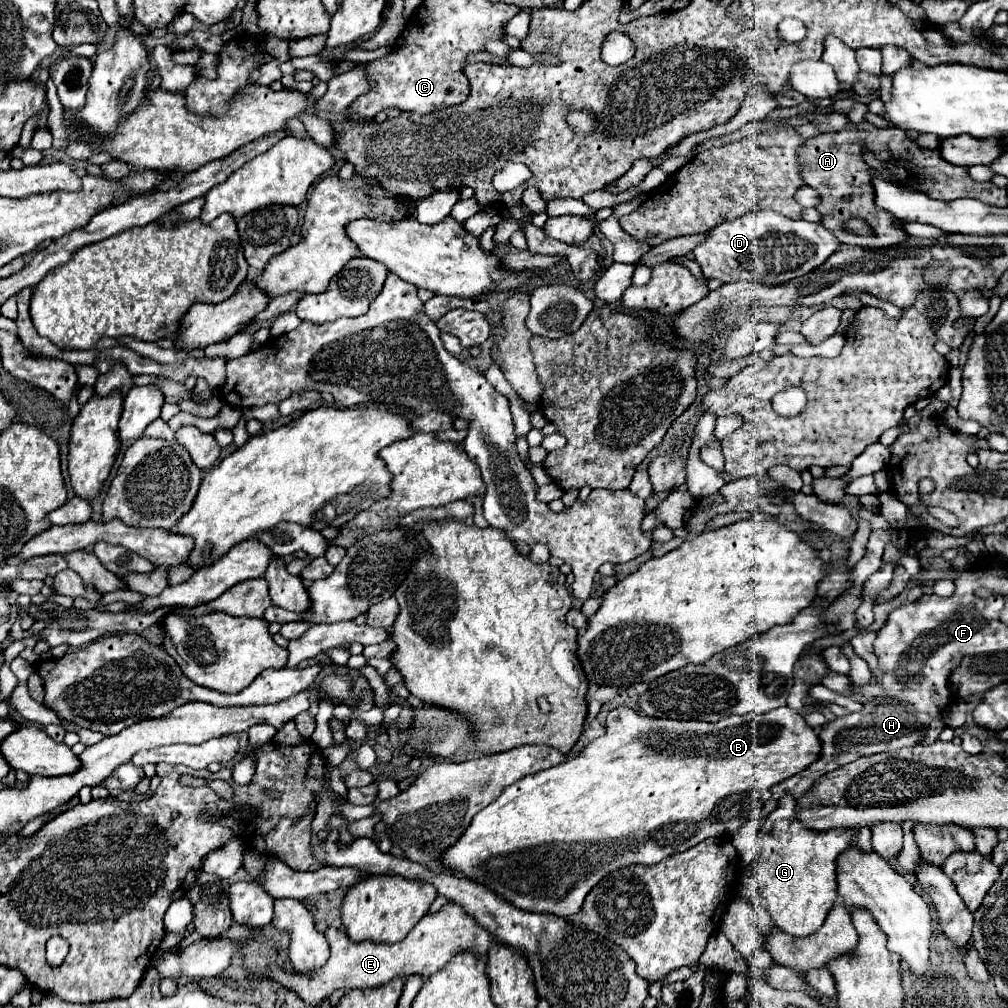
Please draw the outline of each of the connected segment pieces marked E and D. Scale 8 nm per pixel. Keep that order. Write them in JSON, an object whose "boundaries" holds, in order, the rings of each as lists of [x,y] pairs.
{"boundaries":[[[[447,903],[439,913],[425,915],[403,941],[399,943],[375,943],[375,941],[351,941],[345,931],[339,931],[335,927],[329,927],[325,931],[325,937],[329,941],[331,955],[327,963],[317,971],[285,971],[281,967],[267,967],[261,977],[277,981],[279,985],[291,989],[297,993],[307,1005],[317,1007],[325,997],[329,997],[337,989],[367,989],[367,987],[379,987],[391,981],[393,977],[409,977],[409,975],[421,975],[429,977],[437,973],[441,967],[447,965],[451,957],[457,953],[469,951],[475,955],[487,955],[493,937],[487,929],[479,927],[475,919],[471,919],[457,903]]],[[[755,211],[755,213],[747,213],[739,219],[733,219],[733,221],[727,221],[715,227],[709,233],[707,241],[695,247],[693,255],[695,255],[695,261],[701,265],[703,275],[707,279],[719,279],[723,283],[759,281],[763,285],[783,285],[795,277],[811,273],[815,267],[825,263],[837,249],[839,249],[839,241],[821,223],[793,221],[775,211]]]]}

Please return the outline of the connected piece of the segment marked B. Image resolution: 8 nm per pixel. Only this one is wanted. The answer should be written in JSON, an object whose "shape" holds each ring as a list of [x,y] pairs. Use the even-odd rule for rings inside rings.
{"shape":[[[617,707],[607,715],[607,733],[603,737],[597,737],[591,743],[587,743],[587,747],[583,747],[569,761],[559,763],[551,769],[539,771],[535,775],[527,775],[527,777],[523,777],[523,781],[513,783],[511,787],[507,787],[493,803],[489,803],[485,809],[481,809],[473,817],[467,831],[461,835],[461,839],[453,847],[449,847],[445,851],[441,861],[443,861],[443,865],[459,871],[461,877],[467,877],[467,879],[473,879],[473,881],[485,885],[487,889],[491,889],[493,893],[497,893],[499,897],[503,897],[505,901],[509,901],[511,905],[515,905],[523,911],[547,913],[547,915],[557,915],[561,919],[567,919],[567,917],[581,911],[585,895],[591,891],[591,887],[595,887],[611,871],[615,871],[623,865],[631,865],[631,863],[653,865],[653,863],[659,863],[661,859],[665,859],[673,853],[691,849],[693,845],[701,843],[707,837],[731,835],[747,819],[757,817],[759,809],[763,807],[763,803],[771,795],[771,791],[769,791],[771,785],[775,785],[775,783],[779,783],[779,781],[783,781],[783,779],[787,779],[795,773],[801,773],[817,757],[819,757],[819,735],[815,733],[813,727],[809,727],[805,723],[803,715],[799,715],[797,711],[793,711],[789,707],[779,707],[779,709],[763,713],[763,715],[759,715],[759,713],[729,715],[727,719],[719,719],[719,723],[655,719],[655,717],[641,715],[641,713],[637,713],[629,707]]]}

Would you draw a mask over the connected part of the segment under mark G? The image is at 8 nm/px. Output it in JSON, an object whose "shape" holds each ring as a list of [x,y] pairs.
{"shape":[[[791,795],[779,799],[777,809],[769,813],[759,829],[759,853],[751,865],[751,881],[777,929],[795,937],[807,937],[823,925],[837,897],[835,859],[855,837],[851,829],[811,831],[795,819],[795,799]]]}

